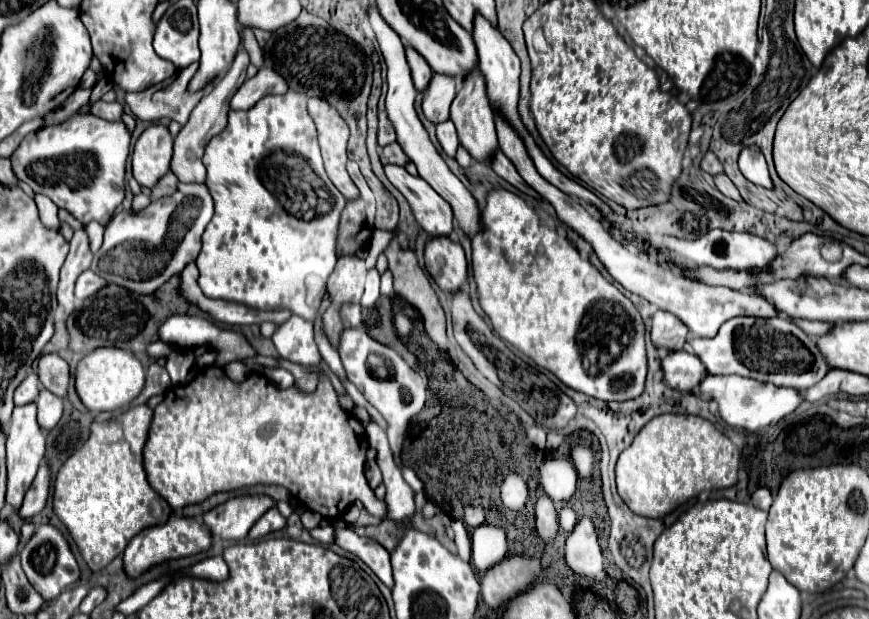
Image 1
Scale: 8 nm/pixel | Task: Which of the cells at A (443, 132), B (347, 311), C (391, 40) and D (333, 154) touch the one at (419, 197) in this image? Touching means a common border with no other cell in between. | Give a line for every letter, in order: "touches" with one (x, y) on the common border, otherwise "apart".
A: apart
B: apart
C: touches (440, 195)
D: apart

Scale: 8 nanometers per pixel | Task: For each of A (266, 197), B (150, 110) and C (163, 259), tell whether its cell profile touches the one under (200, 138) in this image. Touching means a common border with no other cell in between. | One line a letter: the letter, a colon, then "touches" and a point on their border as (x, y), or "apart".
A: touches (208, 142)
B: touches (192, 109)
C: touches (190, 182)

